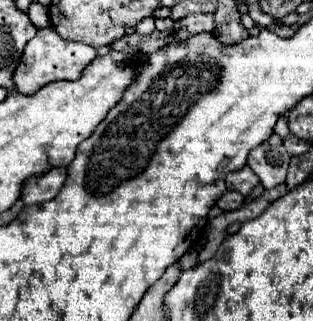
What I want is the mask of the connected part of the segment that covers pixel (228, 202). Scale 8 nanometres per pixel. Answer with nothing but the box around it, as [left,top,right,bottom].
[217,192,245,212]

